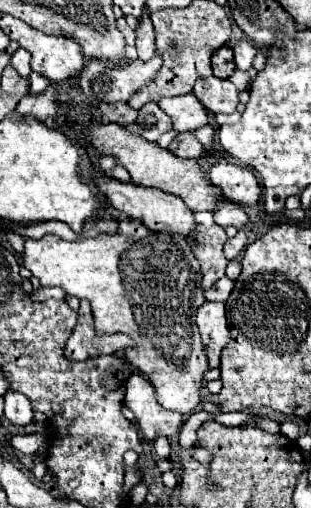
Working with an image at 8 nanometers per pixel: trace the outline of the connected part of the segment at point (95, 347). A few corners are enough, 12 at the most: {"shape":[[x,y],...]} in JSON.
{"shape":[[81,300],[79,322],[65,346],[69,360],[117,354],[135,342],[97,334],[91,306]]}

